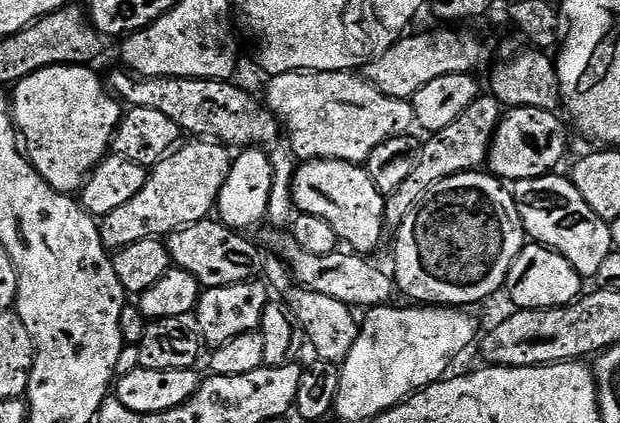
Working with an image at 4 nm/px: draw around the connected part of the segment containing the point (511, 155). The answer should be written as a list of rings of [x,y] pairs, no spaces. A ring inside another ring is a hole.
[[[516,107],[507,108],[503,112],[500,123],[494,132],[494,138],[490,144],[490,156],[488,158],[488,169],[493,176],[506,183],[523,181],[524,179],[536,179],[553,174],[554,169],[566,157],[566,144],[570,137],[566,134],[567,122],[558,118],[559,114],[552,109],[541,109],[540,107]]]

